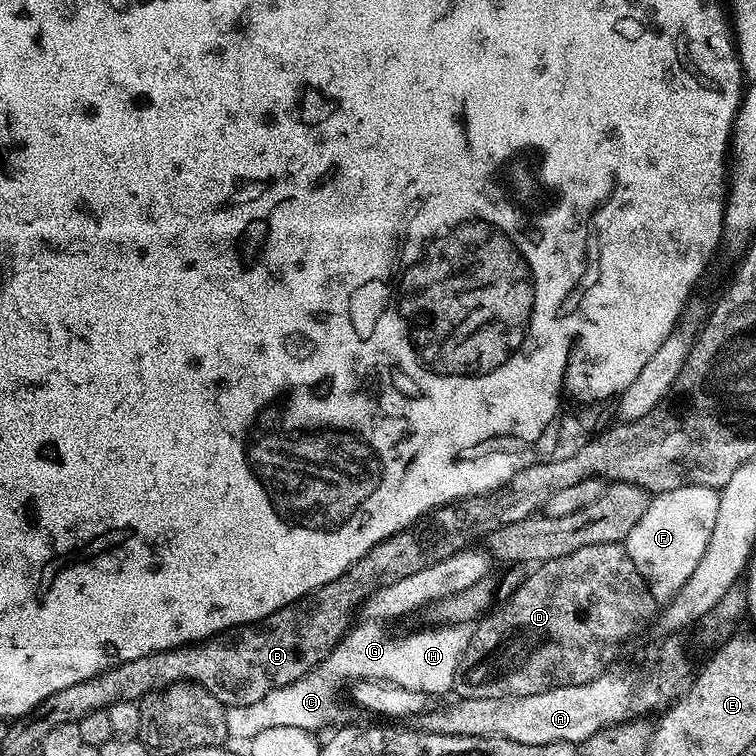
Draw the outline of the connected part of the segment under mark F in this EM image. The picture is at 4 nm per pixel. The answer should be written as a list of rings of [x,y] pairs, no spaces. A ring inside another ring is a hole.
[[[704,486],[678,487],[655,493],[649,499],[641,521],[627,535],[624,541],[627,556],[649,583],[651,594],[658,604],[675,600],[701,561],[718,518],[719,501],[719,491]]]

